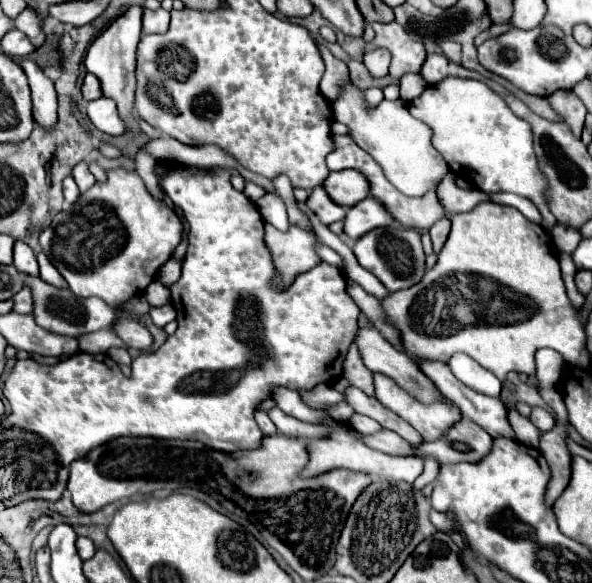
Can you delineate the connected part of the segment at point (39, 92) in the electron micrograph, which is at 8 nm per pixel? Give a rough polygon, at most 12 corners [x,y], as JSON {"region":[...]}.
{"region":[[24,58],[34,120],[54,126],[56,90],[34,60]]}

